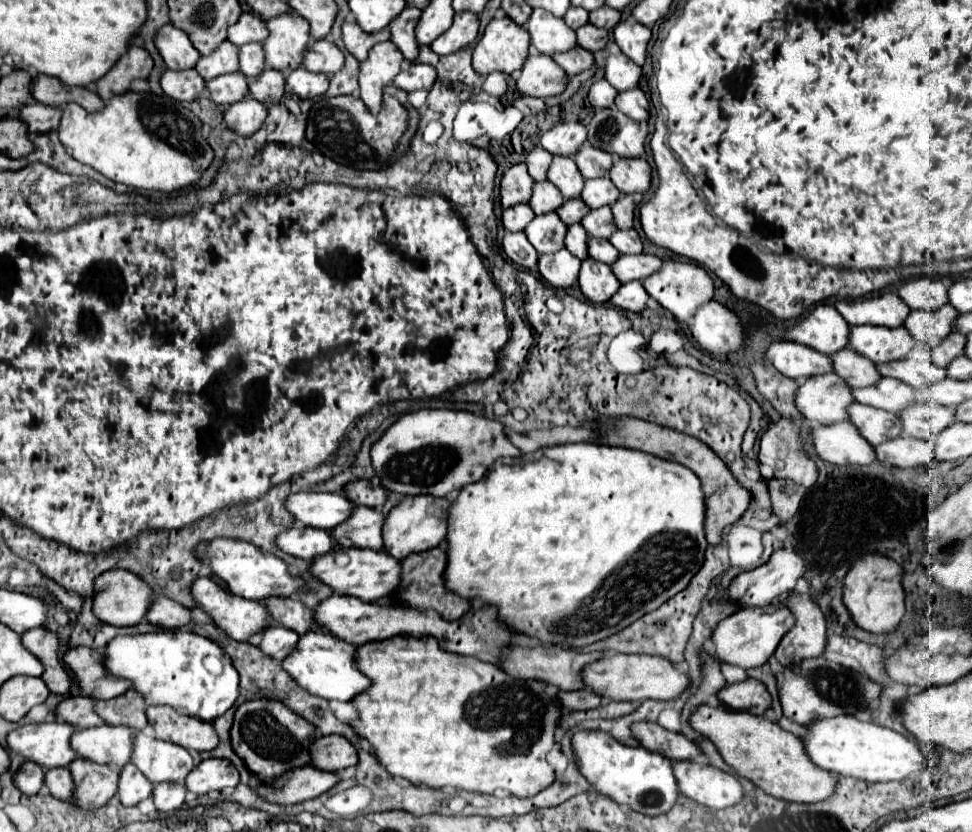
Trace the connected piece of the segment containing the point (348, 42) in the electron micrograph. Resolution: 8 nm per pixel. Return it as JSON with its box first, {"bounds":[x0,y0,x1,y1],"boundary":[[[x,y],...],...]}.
{"bounds":[343,21,391,61],"boundary":[[[345,21],[343,27],[343,43],[347,47],[347,51],[357,59],[357,61],[363,61],[369,53],[369,49],[375,45],[375,43],[381,43],[381,41],[387,41],[391,37],[389,29],[383,29],[383,31],[377,31],[377,33],[363,33],[359,29],[357,23],[349,23]]]}

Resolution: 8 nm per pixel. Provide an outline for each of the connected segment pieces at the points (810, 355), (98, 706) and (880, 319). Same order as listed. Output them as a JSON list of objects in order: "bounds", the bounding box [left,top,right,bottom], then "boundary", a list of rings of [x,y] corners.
[{"bounds":[765,341,833,379],"boundary":[[[793,341],[771,343],[765,351],[765,359],[779,373],[791,379],[807,379],[813,375],[823,375],[833,371],[827,355]]]},{"bounds":[95,689,149,731],"boundary":[[[129,689],[127,693],[113,697],[109,701],[95,701],[95,711],[109,725],[129,725],[137,731],[149,725],[147,703],[143,701],[141,693],[137,693],[135,689]]]},{"bounds":[835,293,911,327],"boundary":[[[883,293],[867,299],[841,299],[835,303],[835,309],[849,325],[869,323],[883,327],[901,327],[911,313],[897,293]]]}]

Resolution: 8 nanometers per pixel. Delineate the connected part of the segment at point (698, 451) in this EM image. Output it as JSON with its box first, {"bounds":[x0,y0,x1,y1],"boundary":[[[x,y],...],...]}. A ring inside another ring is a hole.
{"bounds":[601,417,751,545],"boundary":[[[617,417],[617,419],[603,419],[601,425],[601,439],[607,445],[617,445],[617,447],[629,447],[637,451],[651,453],[661,459],[669,459],[675,463],[681,463],[689,467],[701,481],[703,481],[703,493],[707,499],[707,519],[705,519],[705,533],[709,545],[719,545],[721,543],[721,531],[727,525],[733,525],[743,517],[743,513],[749,509],[751,495],[745,493],[745,489],[733,479],[733,473],[727,469],[727,465],[711,451],[707,445],[703,445],[699,439],[677,433],[673,429],[647,423],[635,417]]]}

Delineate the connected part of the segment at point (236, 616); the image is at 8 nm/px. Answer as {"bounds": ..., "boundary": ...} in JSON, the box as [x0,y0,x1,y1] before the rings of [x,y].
{"bounds":[191,577,271,641],"boundary":[[[199,577],[195,585],[191,585],[191,593],[195,601],[209,613],[209,617],[235,641],[249,641],[249,637],[261,633],[265,627],[271,627],[267,607],[259,601],[247,601],[239,595],[233,595],[229,589],[221,587],[217,581],[209,577]]]}

